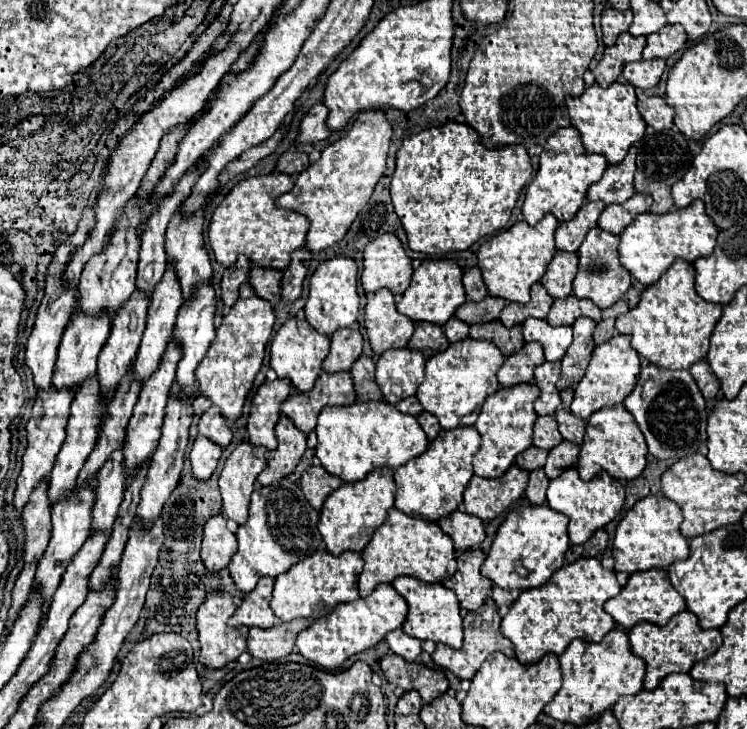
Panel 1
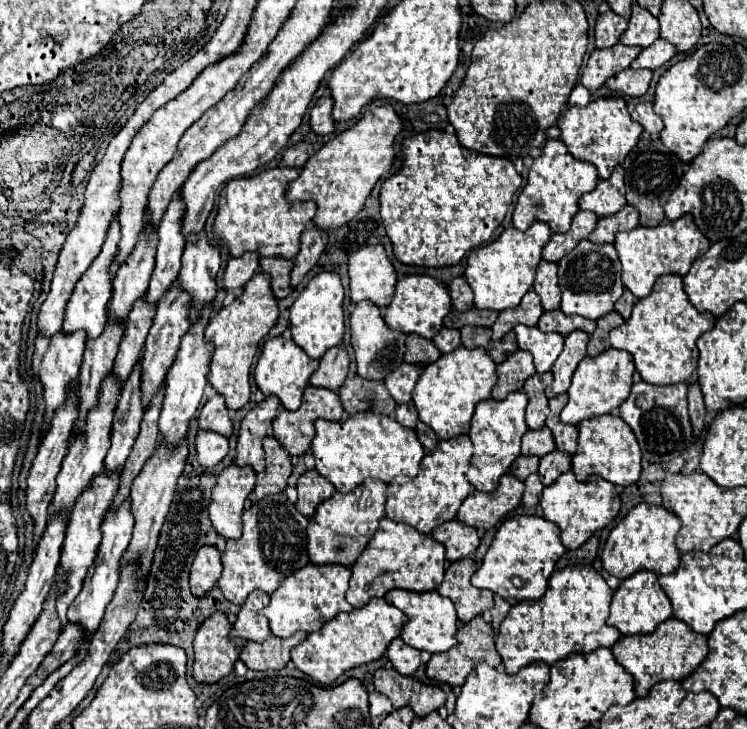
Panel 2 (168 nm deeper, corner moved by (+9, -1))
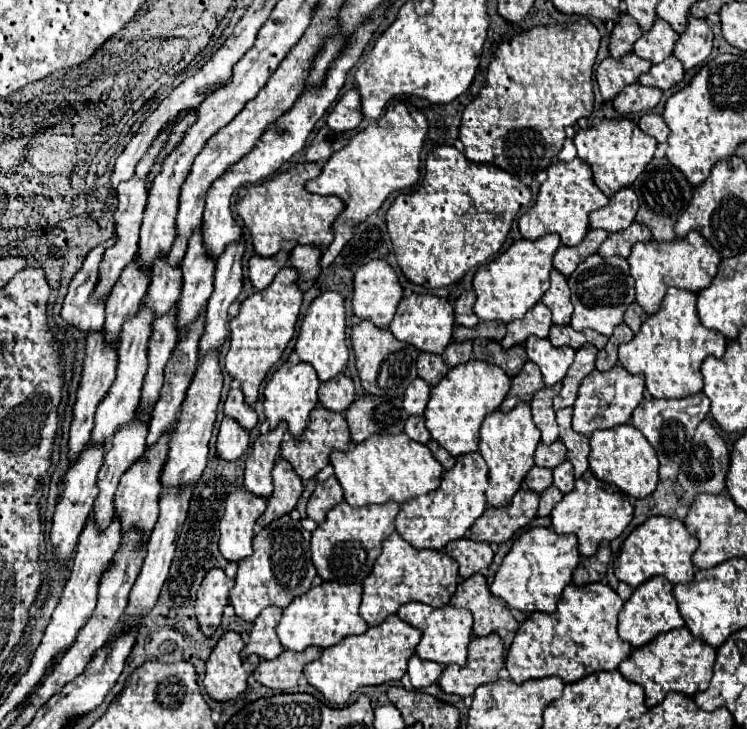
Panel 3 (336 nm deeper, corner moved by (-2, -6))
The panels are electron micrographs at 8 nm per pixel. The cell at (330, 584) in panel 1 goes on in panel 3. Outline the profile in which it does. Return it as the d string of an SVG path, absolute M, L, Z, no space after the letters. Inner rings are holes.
M321 582L313 586L303 598L295 598L291 606L283 610L283 618L277 624L277 636L283 648L289 650L305 650L307 646L329 648L343 640L349 634L363 634L367 630L367 622L359 614L361 604L361 584L341 584L341 582Z

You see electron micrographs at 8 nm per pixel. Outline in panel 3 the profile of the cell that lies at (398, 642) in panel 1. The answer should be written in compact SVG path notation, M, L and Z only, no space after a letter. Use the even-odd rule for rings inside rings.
M411 656L407 672L409 672L413 688L419 690L419 688L433 684L441 676L443 668L437 662L427 662L427 660L421 660L419 656Z

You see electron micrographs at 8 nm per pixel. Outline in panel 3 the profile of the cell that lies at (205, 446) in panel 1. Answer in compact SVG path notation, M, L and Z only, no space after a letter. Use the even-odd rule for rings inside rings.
M223 418L217 434L217 452L219 458L233 462L245 454L249 448L249 432L243 430L233 418Z

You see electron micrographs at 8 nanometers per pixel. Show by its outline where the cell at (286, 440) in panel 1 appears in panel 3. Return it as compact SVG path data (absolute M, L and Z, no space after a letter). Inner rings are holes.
M281 456L277 458L273 468L273 482L275 482L275 490L271 492L271 498L267 498L267 510L259 516L255 530L265 528L271 520L291 512L303 492L301 478L295 474L293 466Z

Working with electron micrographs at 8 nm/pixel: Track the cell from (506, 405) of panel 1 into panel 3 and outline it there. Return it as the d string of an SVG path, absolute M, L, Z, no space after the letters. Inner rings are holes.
M521 402L507 414L495 410L483 420L479 436L479 452L489 466L487 502L491 506L507 506L507 502L511 502L513 494L521 488L525 474L535 466L533 454L537 450L539 440L541 440L539 428L531 420L531 406L527 402Z

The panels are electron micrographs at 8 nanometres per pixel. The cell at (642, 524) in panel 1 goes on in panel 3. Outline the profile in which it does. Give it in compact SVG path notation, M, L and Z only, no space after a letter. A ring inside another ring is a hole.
M651 516L625 538L615 562L615 576L633 588L653 576L663 576L671 584L687 584L693 580L695 574L691 554L695 552L697 544L697 538L687 532L685 524L679 518Z

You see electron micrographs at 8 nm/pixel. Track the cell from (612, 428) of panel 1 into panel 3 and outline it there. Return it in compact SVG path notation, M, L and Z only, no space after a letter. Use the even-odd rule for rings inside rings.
M631 424L613 426L607 430L595 430L591 434L591 454L589 454L589 470L595 474L595 478L619 486L627 496L633 498L645 498L649 496L657 486L657 470L659 460L655 450L651 450L651 444L639 430L635 430Z

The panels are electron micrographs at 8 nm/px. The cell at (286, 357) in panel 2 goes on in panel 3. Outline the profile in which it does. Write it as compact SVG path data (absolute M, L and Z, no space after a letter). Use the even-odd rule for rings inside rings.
M283 362L265 386L265 416L271 428L275 428L281 420L285 420L289 424L289 432L297 438L309 422L309 412L319 404L319 398L317 398L319 384L321 382L313 366L307 366L305 362L299 362L299 364Z

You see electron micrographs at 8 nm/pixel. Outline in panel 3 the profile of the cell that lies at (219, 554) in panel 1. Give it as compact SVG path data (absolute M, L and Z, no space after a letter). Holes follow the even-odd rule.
M221 568L209 570L197 590L195 612L199 626L205 636L211 636L221 624L223 608L227 604L229 590L233 588L233 578L229 578Z

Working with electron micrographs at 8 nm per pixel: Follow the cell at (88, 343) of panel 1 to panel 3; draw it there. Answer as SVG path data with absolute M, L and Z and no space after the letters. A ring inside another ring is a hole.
M163 130L163 132L155 138L155 142L151 144L151 148L147 150L147 154L141 158L141 162L137 164L135 176L133 176L131 180L121 182L121 184L117 186L117 200L119 200L119 204L117 204L117 210L115 210L115 214L113 214L113 218L115 218L115 230L113 230L113 234L115 234L115 244L109 246L109 248L105 250L105 254L103 254L103 260L101 260L101 266L99 266L99 282L97 282L97 286L95 286L93 294L91 294L93 300L105 300L105 298L109 298L109 294L111 294L115 282L119 280L119 274L127 268L127 264L129 264L129 262L135 258L135 254L137 254L139 226L141 226L143 210L145 210L145 206L147 206L145 176L149 174L151 164L153 164L155 156L159 154L159 150L163 148L165 142L167 142L167 130Z

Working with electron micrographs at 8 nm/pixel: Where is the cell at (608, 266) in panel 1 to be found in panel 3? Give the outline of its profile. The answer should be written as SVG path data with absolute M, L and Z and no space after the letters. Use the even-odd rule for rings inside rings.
M591 254L569 276L569 288L571 288L571 302L575 306L575 312L571 316L571 326L577 332L585 328L593 328L605 336L611 336L613 328L623 322L623 314L627 306L635 302L635 290L633 290L633 278L629 274L629 264L625 258L619 258L619 256L603 258L599 254Z

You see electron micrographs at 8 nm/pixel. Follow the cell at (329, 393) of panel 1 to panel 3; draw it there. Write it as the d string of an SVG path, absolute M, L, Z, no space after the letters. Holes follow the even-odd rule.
M317 406L315 410L311 410L311 422L305 428L305 432L301 434L301 438L291 438L287 442L283 442L281 446L281 456L285 460L291 462L291 466L295 468L295 472L301 478L313 478L323 466L329 464L329 454L333 450L347 450L351 444L351 434L349 434L349 426L343 414L335 414L333 410L327 410L323 406Z

